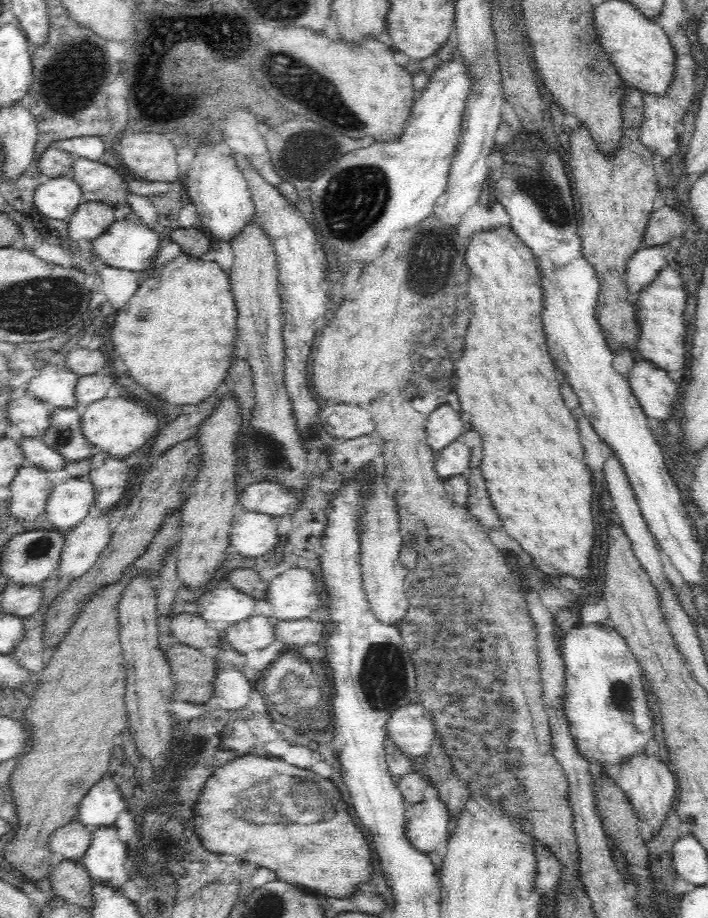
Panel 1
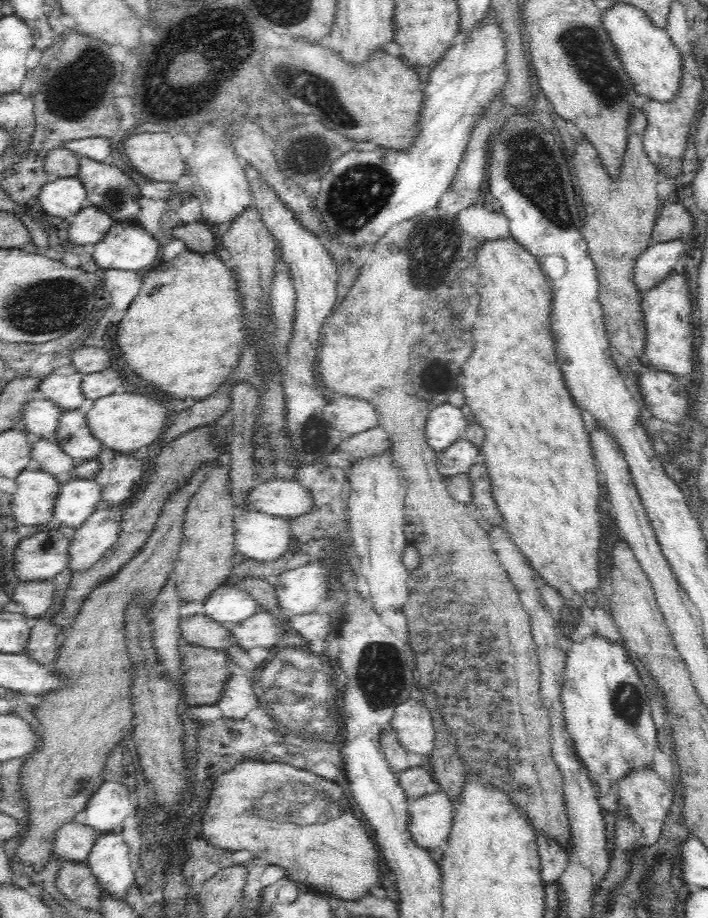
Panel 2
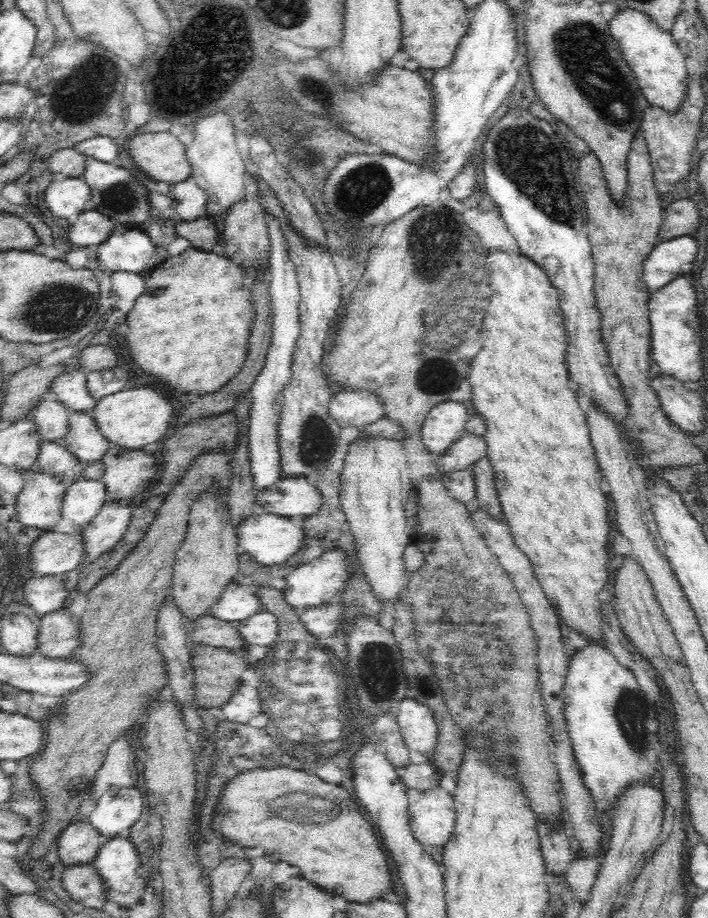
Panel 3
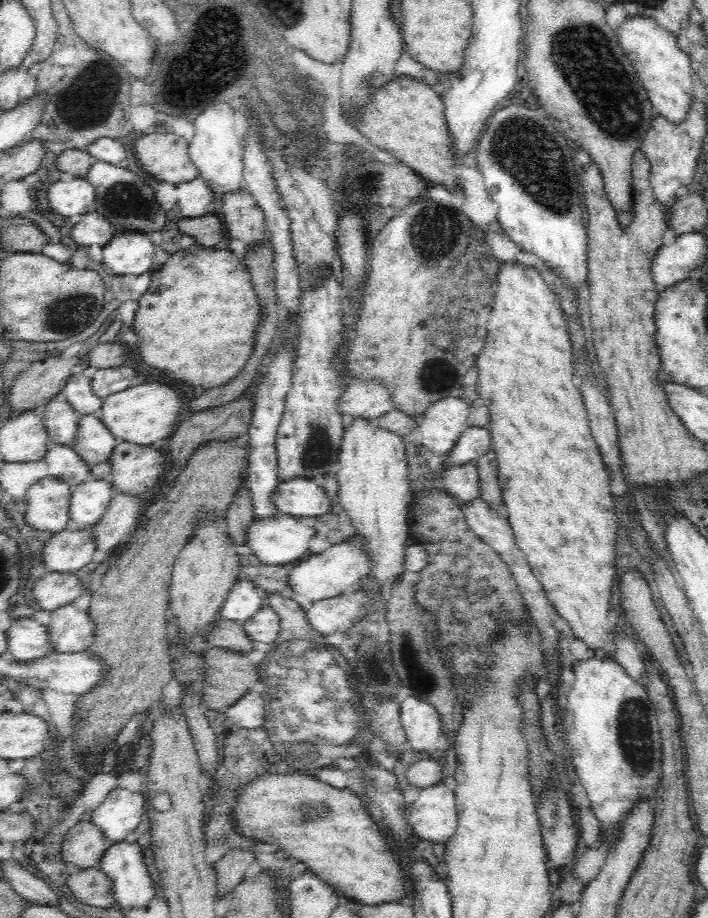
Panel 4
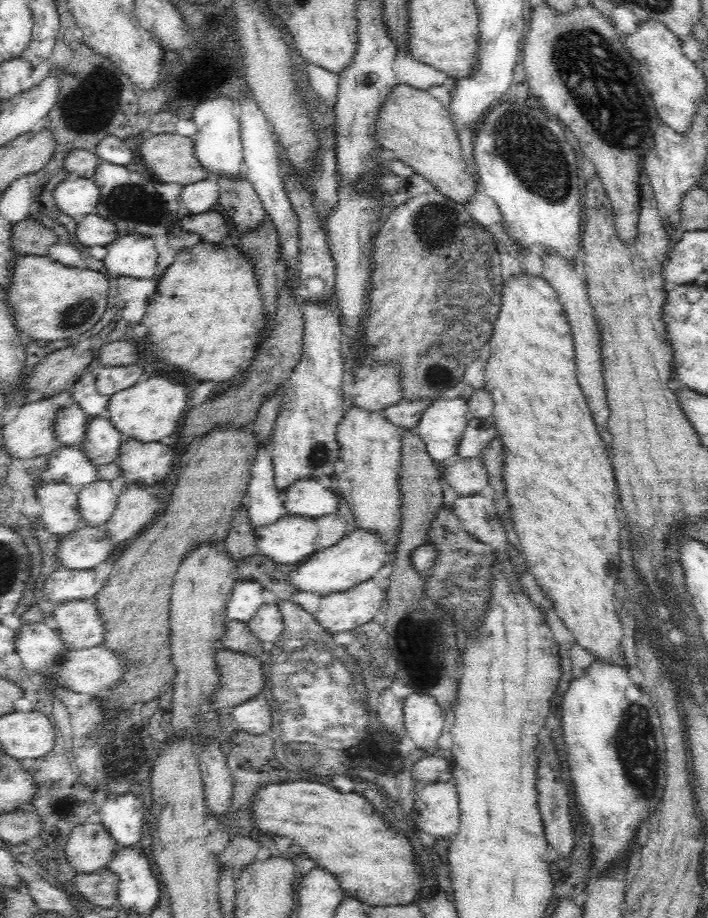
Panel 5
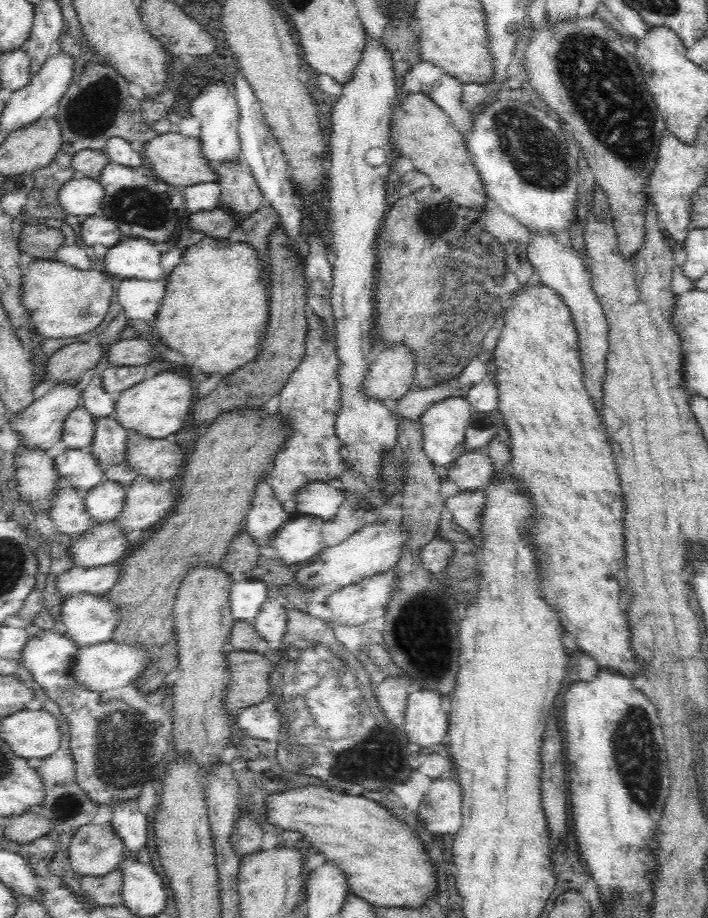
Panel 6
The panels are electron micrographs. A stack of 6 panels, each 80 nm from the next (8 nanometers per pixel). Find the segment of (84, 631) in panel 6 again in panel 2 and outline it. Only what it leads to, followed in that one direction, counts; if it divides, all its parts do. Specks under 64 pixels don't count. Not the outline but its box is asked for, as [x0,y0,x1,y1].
[20,619,61,667]

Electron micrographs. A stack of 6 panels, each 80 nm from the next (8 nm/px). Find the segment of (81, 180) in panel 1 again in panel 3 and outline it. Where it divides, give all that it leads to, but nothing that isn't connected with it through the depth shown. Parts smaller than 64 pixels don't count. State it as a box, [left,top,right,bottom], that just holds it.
[81,157,149,228]

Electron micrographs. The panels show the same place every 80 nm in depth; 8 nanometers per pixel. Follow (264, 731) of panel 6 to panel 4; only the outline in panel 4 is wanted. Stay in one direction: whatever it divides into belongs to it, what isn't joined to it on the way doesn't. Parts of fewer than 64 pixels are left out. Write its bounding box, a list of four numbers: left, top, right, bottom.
[224,680,266,728]

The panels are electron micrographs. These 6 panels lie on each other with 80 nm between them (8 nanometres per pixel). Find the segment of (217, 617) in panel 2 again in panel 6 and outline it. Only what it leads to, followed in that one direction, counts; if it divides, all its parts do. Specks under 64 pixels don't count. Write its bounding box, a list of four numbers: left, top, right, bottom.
[229,579,267,624]

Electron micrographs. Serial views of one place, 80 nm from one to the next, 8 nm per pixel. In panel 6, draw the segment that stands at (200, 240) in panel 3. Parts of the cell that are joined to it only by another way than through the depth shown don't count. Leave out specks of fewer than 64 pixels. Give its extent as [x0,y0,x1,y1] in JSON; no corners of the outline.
[154,206,269,379]

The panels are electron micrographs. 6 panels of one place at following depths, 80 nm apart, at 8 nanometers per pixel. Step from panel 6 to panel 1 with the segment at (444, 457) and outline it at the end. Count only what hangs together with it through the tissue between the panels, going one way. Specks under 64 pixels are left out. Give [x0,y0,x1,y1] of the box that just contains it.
[426,405,464,452]

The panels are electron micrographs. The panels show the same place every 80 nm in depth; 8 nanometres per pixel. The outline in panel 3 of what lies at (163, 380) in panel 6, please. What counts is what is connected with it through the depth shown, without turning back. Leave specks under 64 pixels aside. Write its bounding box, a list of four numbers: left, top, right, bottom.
[90,385,174,450]

